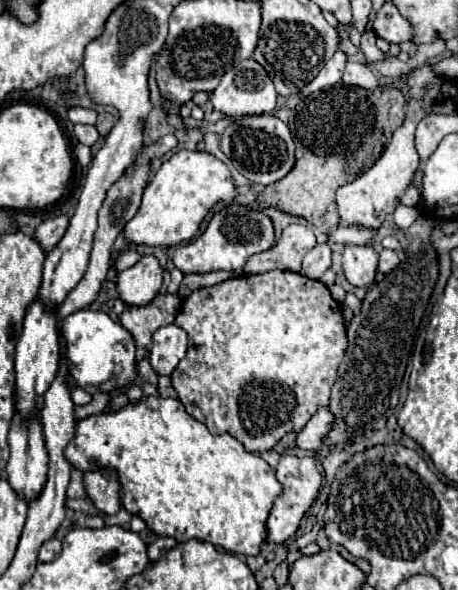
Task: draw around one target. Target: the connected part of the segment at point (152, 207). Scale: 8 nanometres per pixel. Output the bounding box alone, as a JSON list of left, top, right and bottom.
[123,150,235,246]

